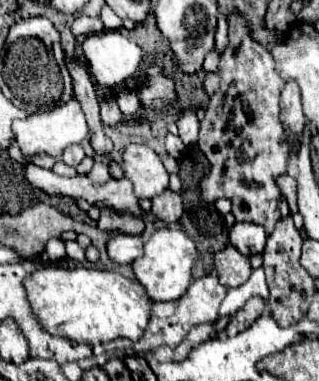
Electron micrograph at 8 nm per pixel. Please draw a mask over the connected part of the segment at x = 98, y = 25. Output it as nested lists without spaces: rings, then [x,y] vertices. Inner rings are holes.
[[[80,16],[74,26],[72,26],[72,32],[76,36],[88,36],[88,34],[98,34],[104,30],[104,24],[100,18],[90,18],[90,16]]]

